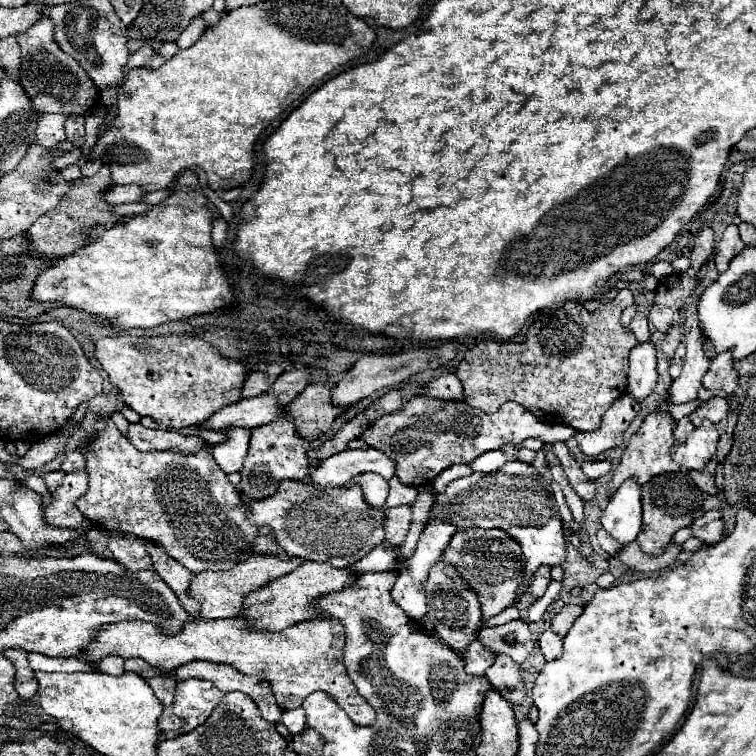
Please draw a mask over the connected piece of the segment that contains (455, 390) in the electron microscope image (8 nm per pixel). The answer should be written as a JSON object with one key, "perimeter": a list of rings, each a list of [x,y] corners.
{"perimeter":[[[444,373],[428,383],[428,395],[444,401],[460,401],[464,397],[460,379],[454,373]]]}

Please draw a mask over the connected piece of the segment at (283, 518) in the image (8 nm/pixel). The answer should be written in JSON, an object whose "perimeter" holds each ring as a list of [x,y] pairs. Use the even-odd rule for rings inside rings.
{"perimeter":[[[282,481],[274,497],[250,501],[250,521],[260,527],[272,527],[272,535],[288,555],[326,561],[338,569],[346,569],[348,565],[360,561],[386,539],[386,511],[368,505],[358,485],[350,489],[322,489],[312,483],[306,485],[304,481]]]}

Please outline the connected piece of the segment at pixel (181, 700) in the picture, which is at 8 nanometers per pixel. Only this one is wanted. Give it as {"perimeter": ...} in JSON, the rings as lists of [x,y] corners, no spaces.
{"perimeter":[[[192,679],[192,683],[177,685],[172,711],[176,713],[176,717],[184,719],[186,723],[182,725],[182,729],[166,731],[164,739],[174,739],[202,725],[222,697],[224,697],[224,691],[220,691],[212,681]]]}

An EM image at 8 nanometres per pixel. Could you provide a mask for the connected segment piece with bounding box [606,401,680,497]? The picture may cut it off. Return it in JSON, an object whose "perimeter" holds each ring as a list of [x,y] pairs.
{"perimeter":[[[664,401],[658,405],[658,411],[656,413],[650,413],[646,419],[644,419],[644,425],[638,429],[638,433],[634,433],[628,441],[628,447],[624,449],[622,453],[622,459],[620,463],[616,465],[614,469],[614,475],[612,475],[612,481],[608,483],[608,489],[606,489],[606,495],[612,497],[616,493],[616,489],[630,477],[636,477],[636,483],[638,485],[644,485],[648,483],[652,477],[660,475],[660,473],[668,473],[668,471],[678,471],[680,467],[676,465],[676,461],[672,461],[670,457],[670,447],[674,443],[674,437],[672,437],[672,427],[674,427],[674,421],[672,417],[666,413],[666,407],[670,403]]]}

